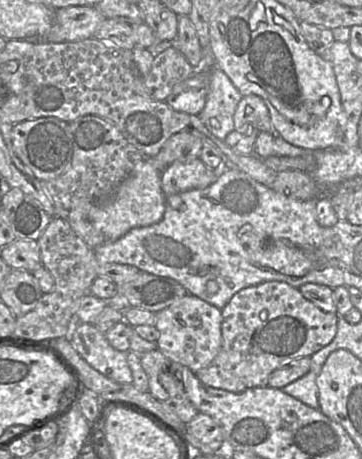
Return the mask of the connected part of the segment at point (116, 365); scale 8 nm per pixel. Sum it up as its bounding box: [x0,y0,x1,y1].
[70,321,133,383]

